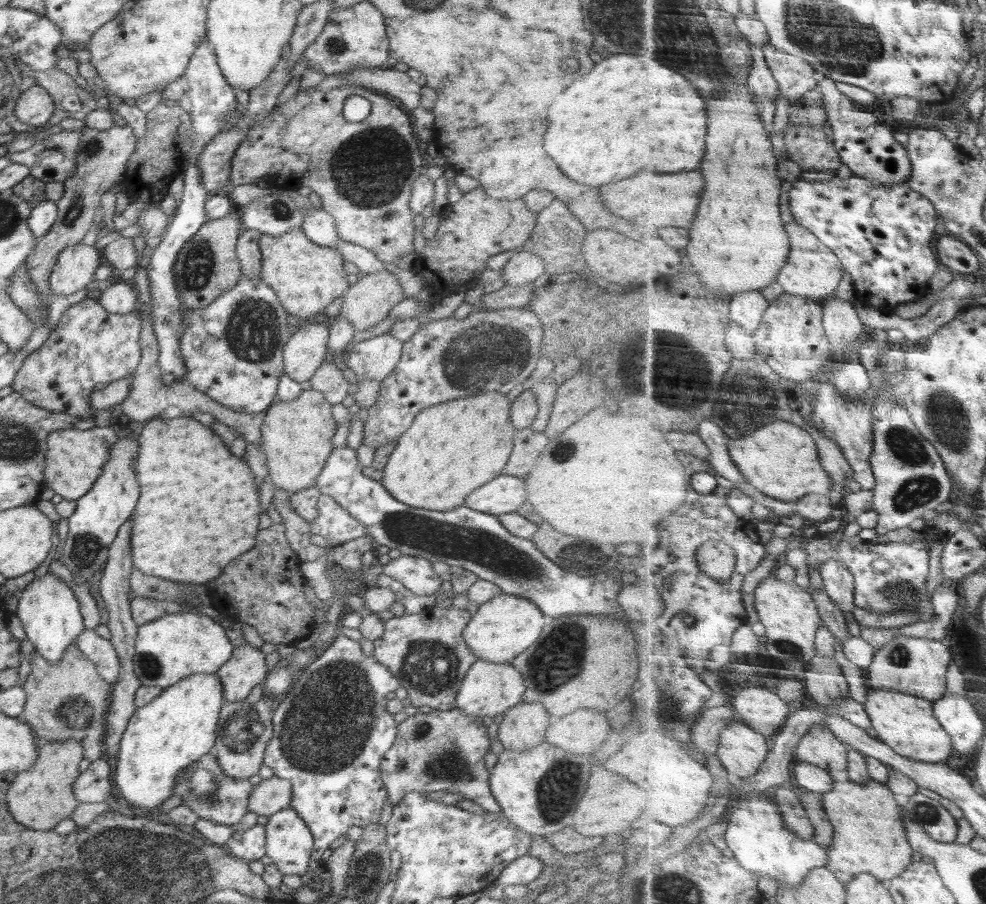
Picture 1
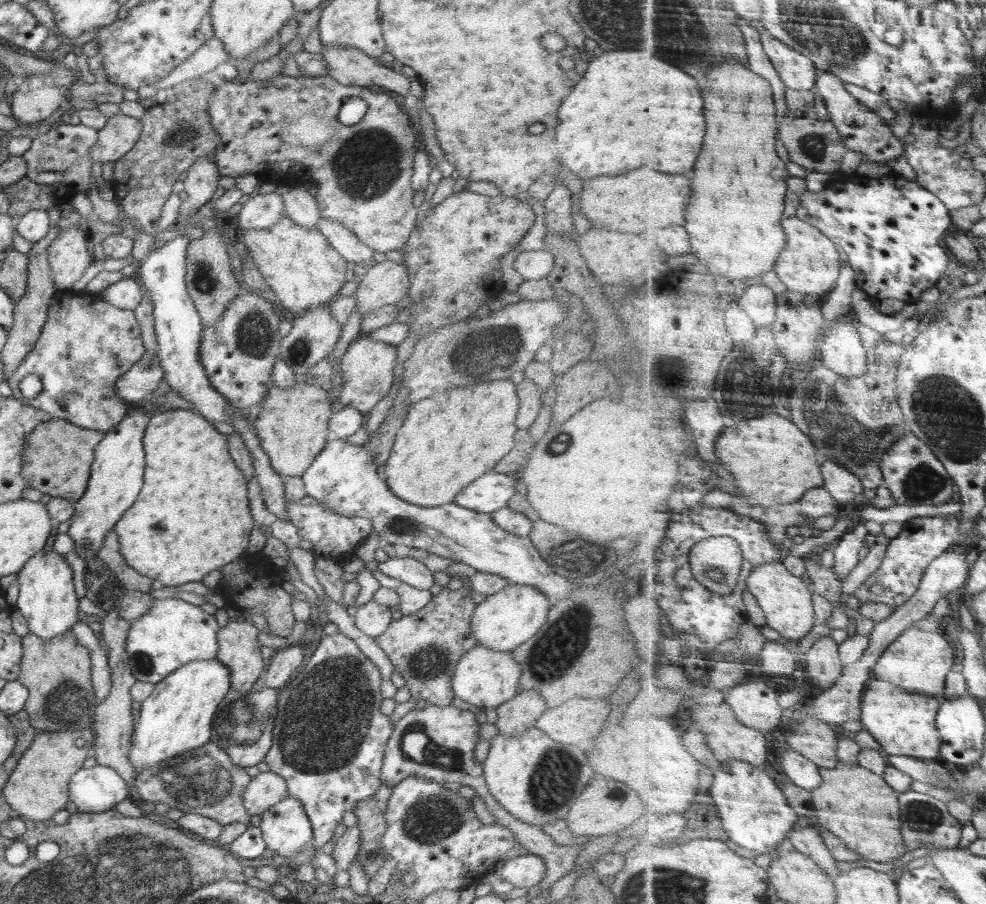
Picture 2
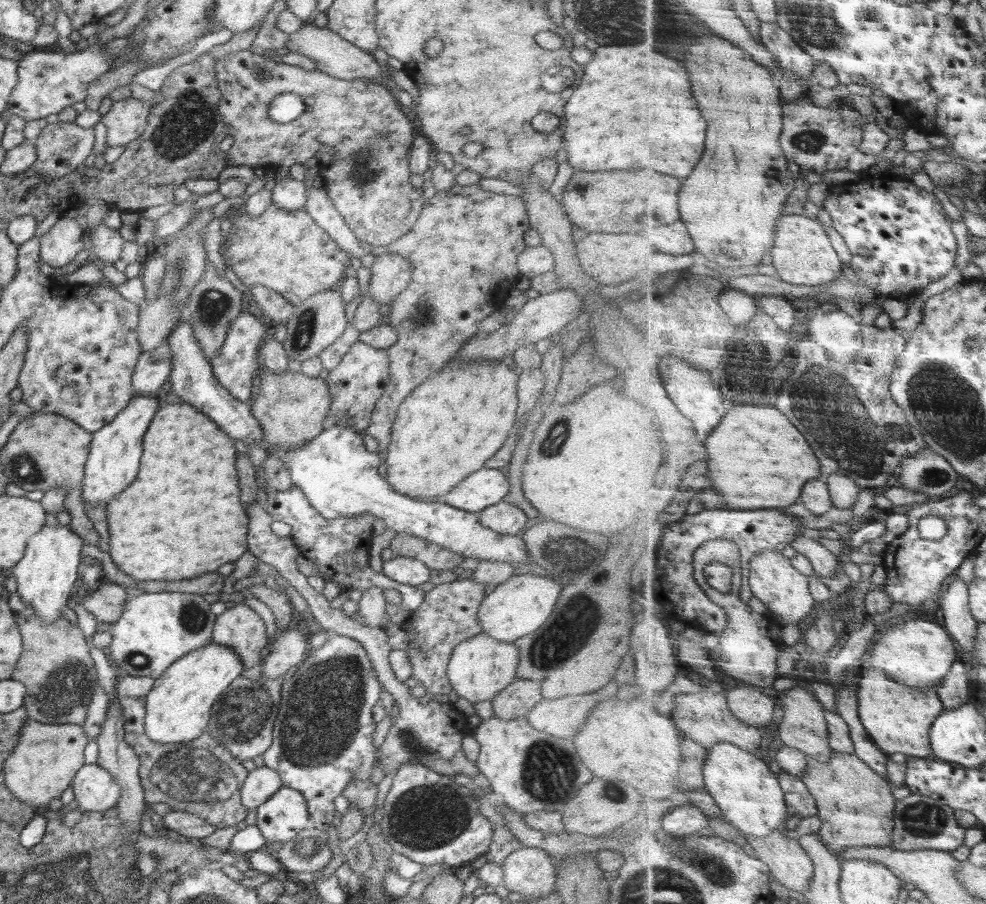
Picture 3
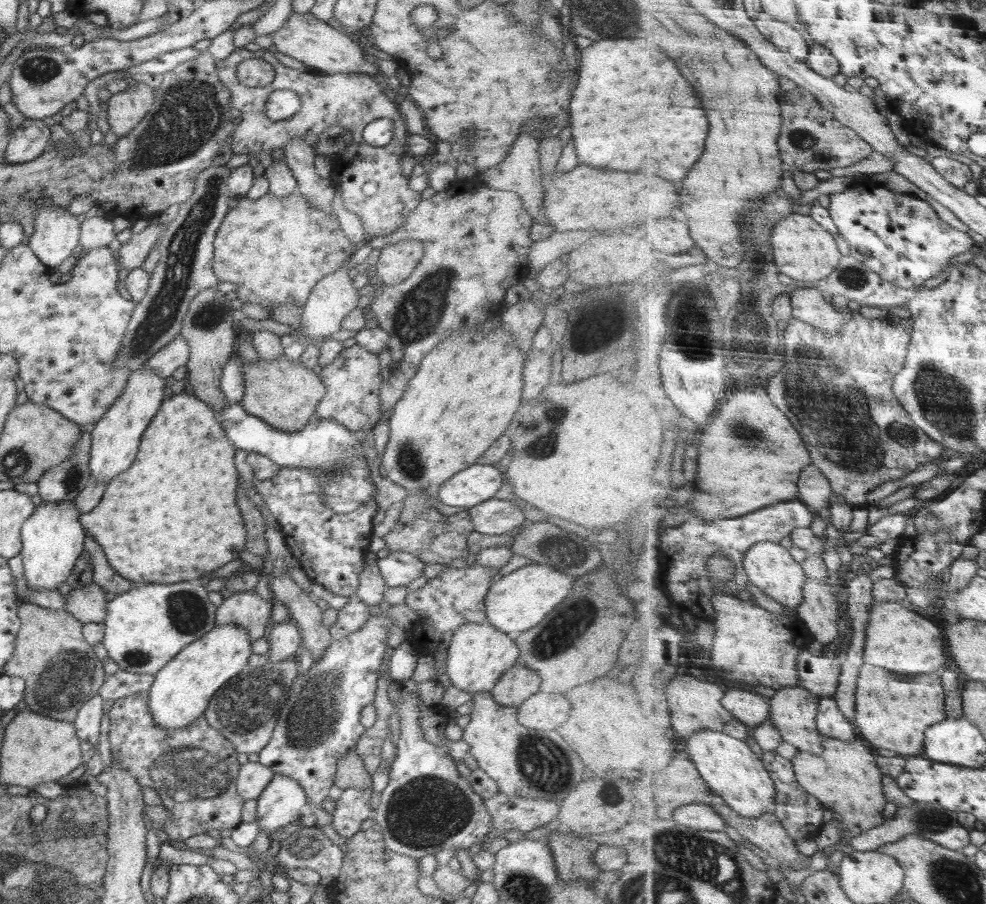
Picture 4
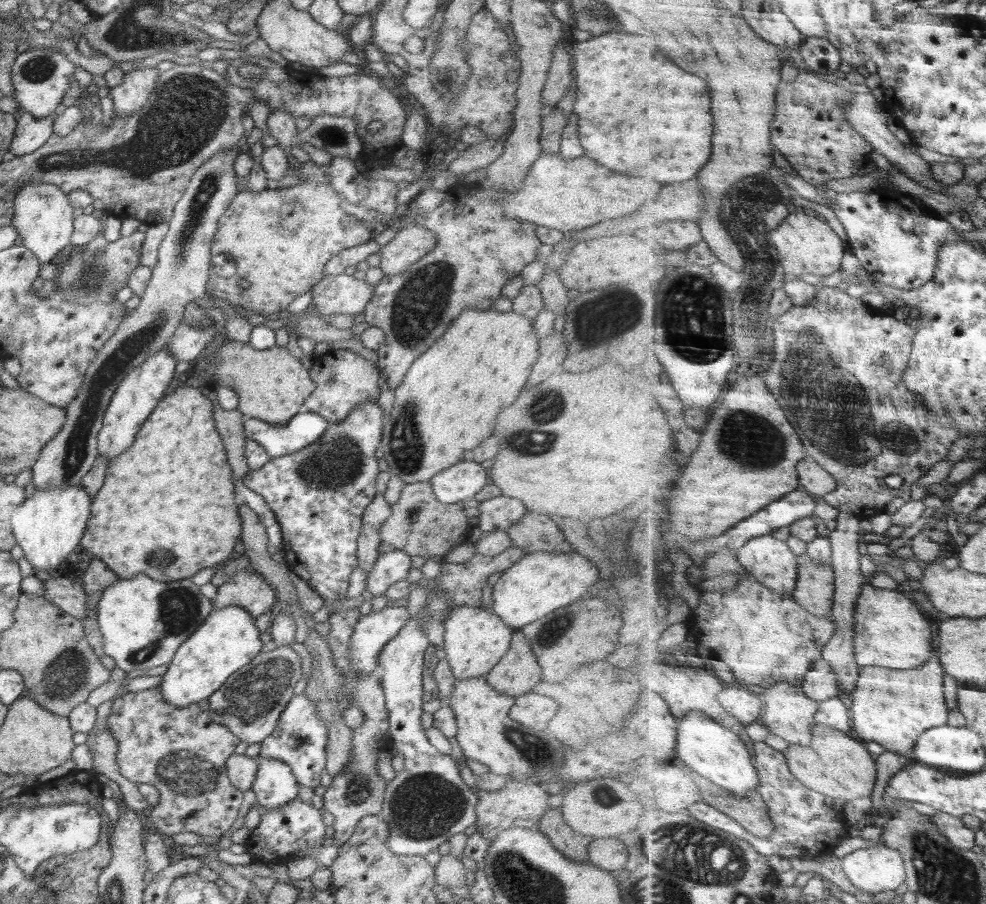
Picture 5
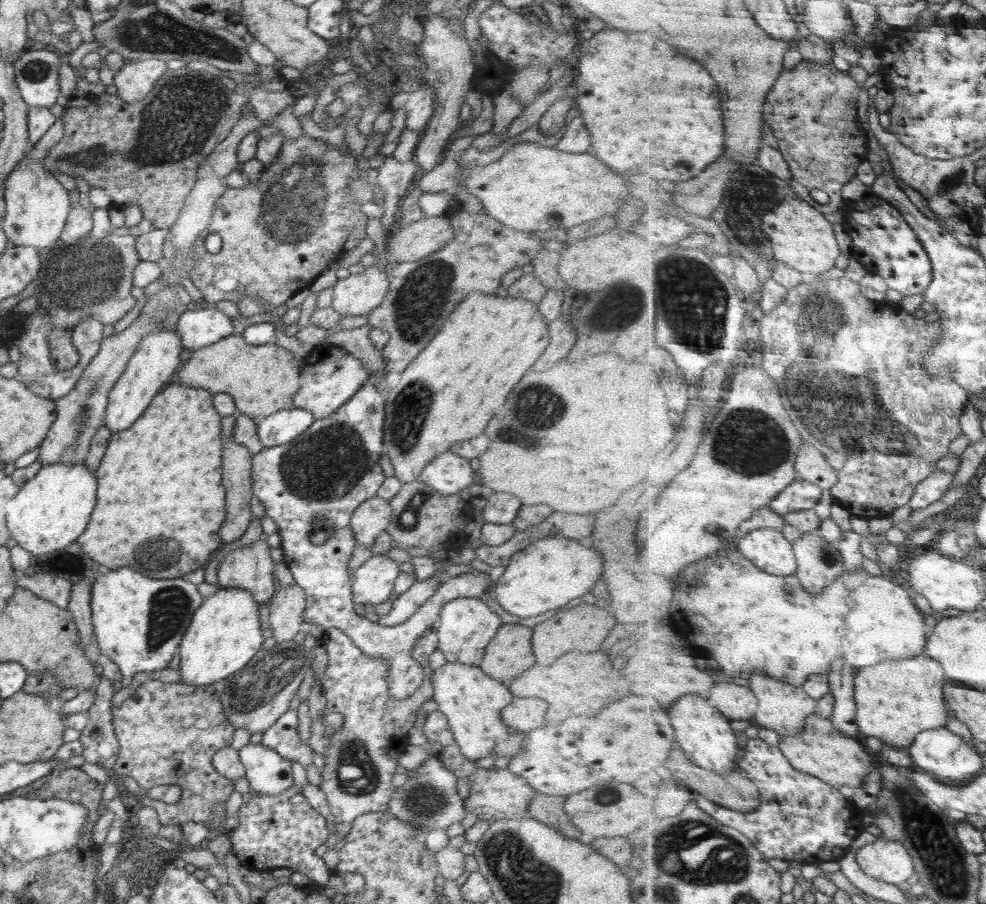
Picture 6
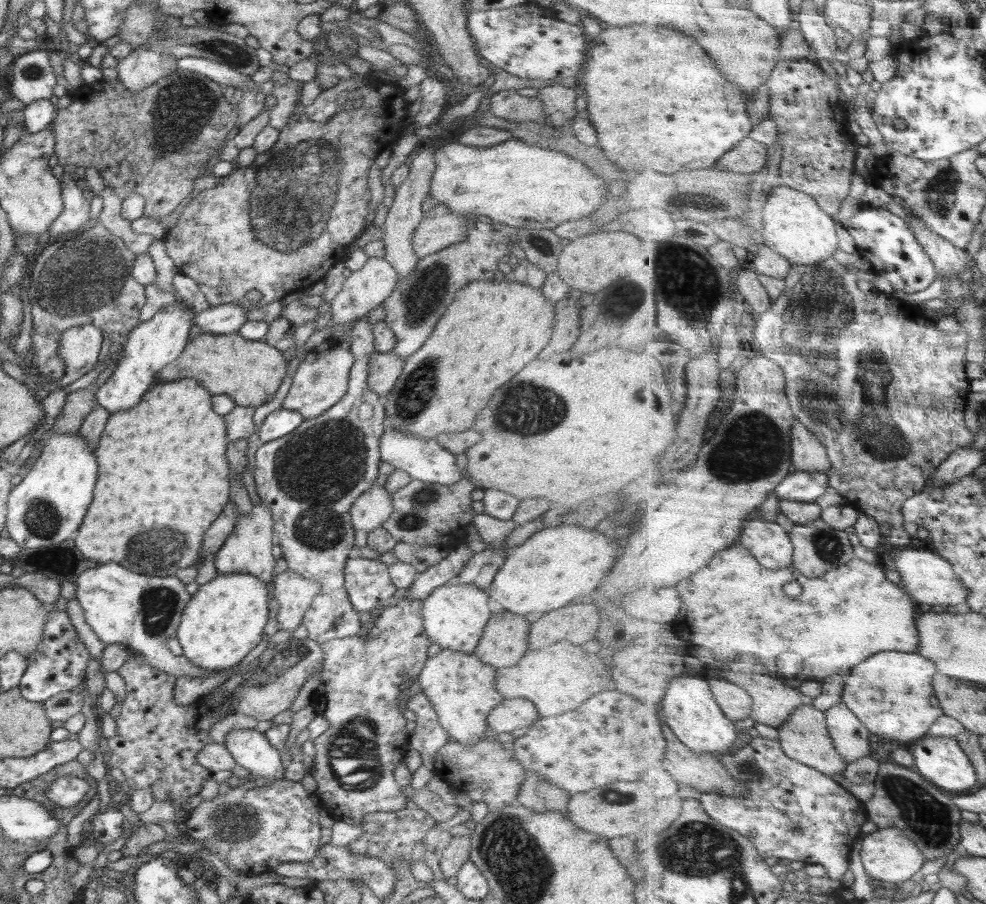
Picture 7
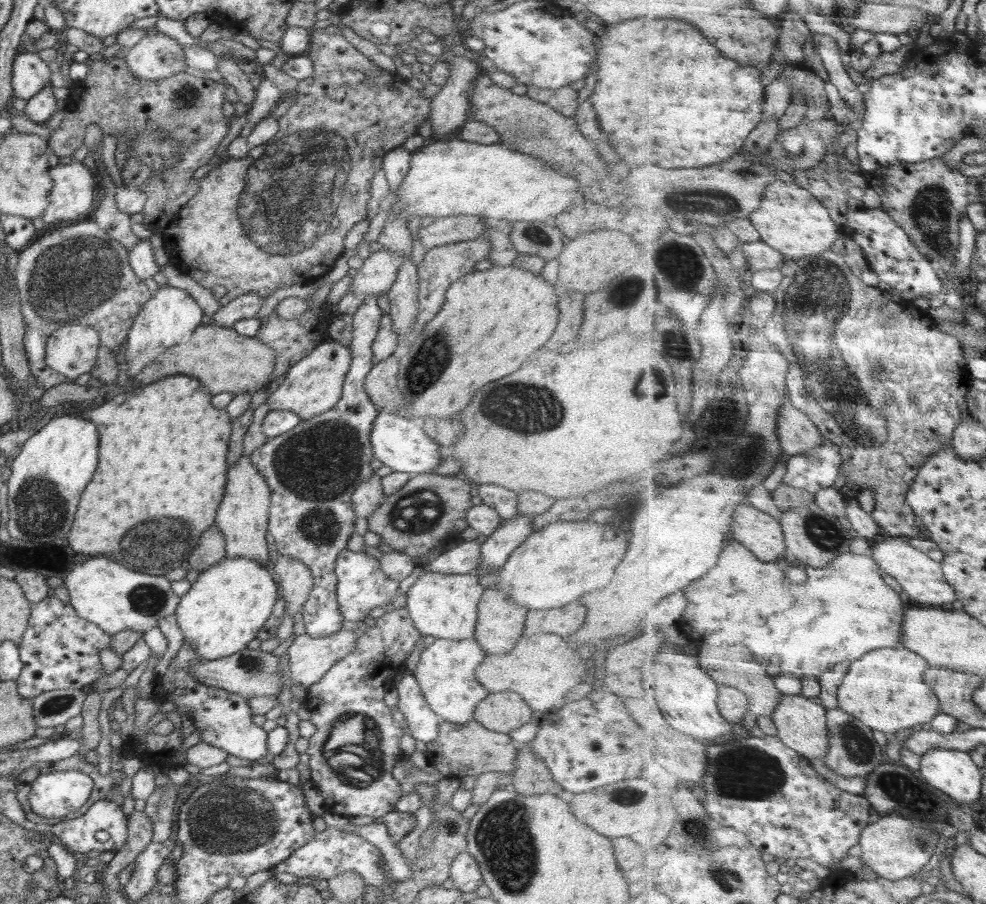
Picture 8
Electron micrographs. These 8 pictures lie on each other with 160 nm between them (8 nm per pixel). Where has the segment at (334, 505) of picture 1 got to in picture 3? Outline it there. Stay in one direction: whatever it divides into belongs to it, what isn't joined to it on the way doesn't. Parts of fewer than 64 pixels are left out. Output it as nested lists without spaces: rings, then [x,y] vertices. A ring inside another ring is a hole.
[[[296,485],[285,491],[267,488],[266,512],[273,520],[281,520],[292,527],[291,538],[298,545],[300,555],[311,560],[317,567],[321,578],[339,584],[343,590],[366,590],[378,587],[382,590],[394,589],[403,596],[402,609],[415,611],[424,600],[425,592],[421,586],[400,584],[383,573],[370,568],[369,550],[374,536],[372,524],[375,516],[370,513],[354,515],[352,518],[327,519],[323,517]]]

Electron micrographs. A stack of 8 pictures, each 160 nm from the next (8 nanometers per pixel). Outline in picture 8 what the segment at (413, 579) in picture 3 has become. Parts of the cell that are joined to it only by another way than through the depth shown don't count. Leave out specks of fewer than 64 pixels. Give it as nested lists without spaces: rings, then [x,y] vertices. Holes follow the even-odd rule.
[[[346,549],[338,554],[334,563],[339,611],[349,626],[360,626],[364,618],[369,616],[370,610],[384,607],[400,593],[400,582],[386,576],[382,572],[379,560],[365,552],[352,552]]]

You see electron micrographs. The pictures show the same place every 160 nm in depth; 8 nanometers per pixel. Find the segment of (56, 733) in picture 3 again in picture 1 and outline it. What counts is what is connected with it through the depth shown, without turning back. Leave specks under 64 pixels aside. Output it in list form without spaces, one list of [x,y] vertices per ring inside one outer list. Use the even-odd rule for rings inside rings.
[[[77,740],[42,741],[38,760],[32,768],[17,774],[7,792],[7,808],[15,822],[28,830],[50,832],[64,819],[70,819],[80,804],[74,797],[74,782],[80,776],[80,762],[85,759],[83,748]]]

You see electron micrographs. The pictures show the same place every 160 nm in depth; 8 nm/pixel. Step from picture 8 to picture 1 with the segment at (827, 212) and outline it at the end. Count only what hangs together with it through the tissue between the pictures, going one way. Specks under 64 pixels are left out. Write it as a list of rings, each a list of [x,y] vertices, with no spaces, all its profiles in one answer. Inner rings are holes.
[[[794,221],[787,224],[787,231],[792,240],[792,252],[789,256],[789,263],[782,268],[782,276],[778,276],[778,282],[788,290],[786,293],[790,295],[823,301],[834,297],[844,278],[845,268],[841,257],[806,225]]]

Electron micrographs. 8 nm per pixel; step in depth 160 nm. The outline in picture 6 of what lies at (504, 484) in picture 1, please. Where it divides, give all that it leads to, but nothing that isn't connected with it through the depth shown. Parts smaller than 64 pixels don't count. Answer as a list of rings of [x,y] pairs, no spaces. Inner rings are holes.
[[[448,450],[430,460],[418,480],[431,486],[440,494],[457,495],[474,484],[474,471],[468,459],[456,456]]]

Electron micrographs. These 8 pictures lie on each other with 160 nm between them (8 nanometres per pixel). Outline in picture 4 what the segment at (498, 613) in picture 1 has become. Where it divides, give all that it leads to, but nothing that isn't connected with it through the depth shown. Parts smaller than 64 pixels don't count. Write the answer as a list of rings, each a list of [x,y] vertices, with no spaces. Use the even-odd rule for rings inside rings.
[[[532,563],[493,581],[485,598],[487,622],[509,636],[534,628],[542,618],[554,610],[573,591],[572,575],[564,574],[553,566]]]

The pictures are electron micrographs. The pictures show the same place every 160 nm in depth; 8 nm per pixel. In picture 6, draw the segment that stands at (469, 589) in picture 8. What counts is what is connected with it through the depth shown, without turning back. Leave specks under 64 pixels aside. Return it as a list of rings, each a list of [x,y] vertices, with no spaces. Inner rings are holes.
[[[460,597],[449,600],[442,605],[439,622],[435,626],[437,649],[444,653],[447,661],[480,666],[487,644],[502,624],[502,619],[479,598]]]

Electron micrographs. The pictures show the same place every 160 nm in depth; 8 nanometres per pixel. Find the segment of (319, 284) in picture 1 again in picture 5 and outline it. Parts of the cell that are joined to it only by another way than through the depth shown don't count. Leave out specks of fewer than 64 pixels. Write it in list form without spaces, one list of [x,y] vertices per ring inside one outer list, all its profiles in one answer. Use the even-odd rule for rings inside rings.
[[[301,157],[300,174],[304,176],[300,184],[286,188],[264,189],[254,192],[242,187],[232,199],[226,212],[219,218],[218,228],[211,242],[212,258],[207,296],[230,301],[240,305],[245,313],[278,315],[298,296],[302,296],[324,277],[324,268],[328,261],[345,248],[364,244],[371,239],[372,227],[346,213],[340,203],[342,198],[331,182],[331,166],[318,166],[318,163]],[[238,280],[250,283],[248,288],[241,288]]]

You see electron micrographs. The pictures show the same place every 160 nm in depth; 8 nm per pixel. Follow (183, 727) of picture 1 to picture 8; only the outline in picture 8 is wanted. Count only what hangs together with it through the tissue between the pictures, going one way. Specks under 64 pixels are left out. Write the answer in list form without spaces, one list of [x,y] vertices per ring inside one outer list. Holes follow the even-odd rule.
[[[224,557],[219,563],[200,572],[196,582],[191,583],[191,588],[181,597],[175,615],[186,642],[195,648],[201,660],[211,661],[246,649],[248,643],[256,638],[256,633],[272,614],[272,609],[280,603],[279,585],[274,582],[266,567],[261,567],[249,558]]]

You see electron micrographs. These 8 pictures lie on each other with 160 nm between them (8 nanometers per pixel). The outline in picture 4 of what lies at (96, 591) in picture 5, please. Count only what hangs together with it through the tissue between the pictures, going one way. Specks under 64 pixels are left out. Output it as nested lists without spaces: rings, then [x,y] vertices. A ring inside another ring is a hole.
[[[91,536],[85,538],[83,549],[92,559],[93,582],[110,595],[119,595],[136,586],[136,583],[128,579],[124,580],[113,568],[110,568],[108,559],[102,553],[102,547],[98,546]]]

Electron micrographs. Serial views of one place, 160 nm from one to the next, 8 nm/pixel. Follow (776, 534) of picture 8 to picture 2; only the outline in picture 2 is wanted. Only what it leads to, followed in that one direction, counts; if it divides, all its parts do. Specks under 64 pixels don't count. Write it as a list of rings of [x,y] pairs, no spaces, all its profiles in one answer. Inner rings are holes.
[[[782,560],[768,563],[754,569],[749,578],[749,589],[758,598],[771,628],[782,632],[782,640],[794,645],[817,624],[817,609],[813,599],[812,586],[796,576]]]

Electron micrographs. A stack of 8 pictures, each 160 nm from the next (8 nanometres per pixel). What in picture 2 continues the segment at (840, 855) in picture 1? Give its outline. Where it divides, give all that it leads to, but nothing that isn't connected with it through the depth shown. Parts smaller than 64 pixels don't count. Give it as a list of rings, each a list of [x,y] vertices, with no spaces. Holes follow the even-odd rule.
[[[840,764],[838,768],[821,768],[825,784],[812,792],[815,819],[824,829],[836,834],[863,858],[878,862],[892,862],[902,858],[911,843],[906,839],[902,823],[902,792],[892,788],[884,775],[864,766]]]

